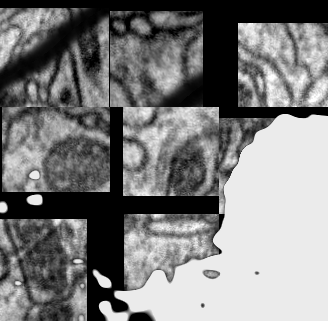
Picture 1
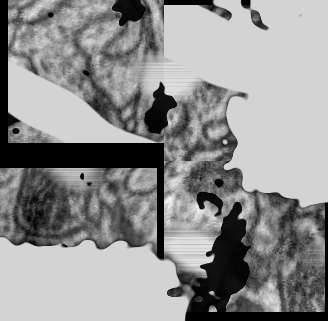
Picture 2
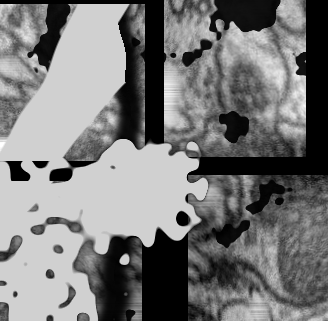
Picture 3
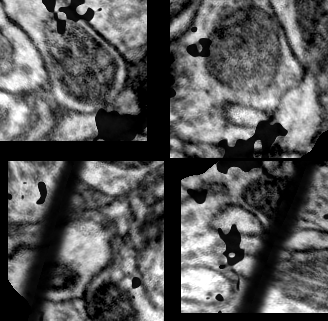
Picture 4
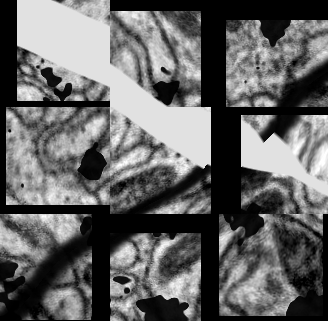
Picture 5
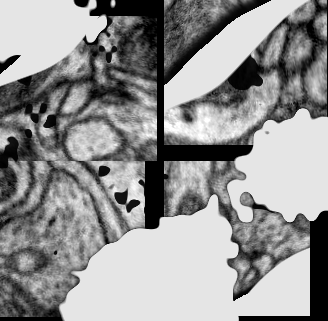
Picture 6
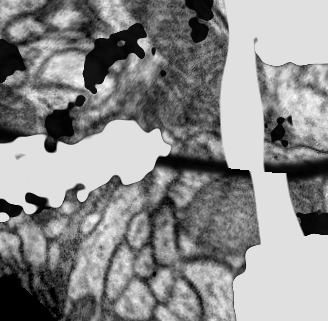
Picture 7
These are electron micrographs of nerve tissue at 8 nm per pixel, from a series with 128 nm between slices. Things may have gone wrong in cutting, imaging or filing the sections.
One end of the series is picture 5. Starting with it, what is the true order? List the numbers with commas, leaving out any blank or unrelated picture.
5, 1, 2, 4, 6, 3, 7

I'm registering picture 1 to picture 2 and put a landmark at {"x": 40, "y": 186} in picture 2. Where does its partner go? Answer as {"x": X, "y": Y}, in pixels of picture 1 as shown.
{"x": 35, "y": 260}

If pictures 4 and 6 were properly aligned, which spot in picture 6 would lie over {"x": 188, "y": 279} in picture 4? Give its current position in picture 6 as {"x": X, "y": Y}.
{"x": 43, "y": 160}

